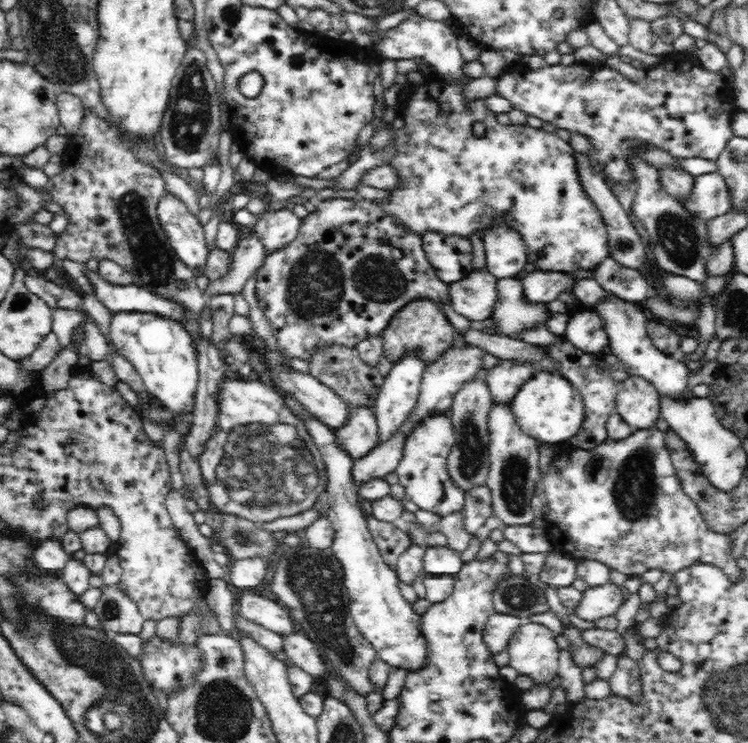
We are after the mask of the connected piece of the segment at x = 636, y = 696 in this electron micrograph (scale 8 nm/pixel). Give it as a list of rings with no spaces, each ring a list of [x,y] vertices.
[[[622,654],[618,656],[617,665],[613,676],[607,681],[613,694],[619,698],[628,699],[634,705],[640,705],[643,702],[643,696],[638,662]]]

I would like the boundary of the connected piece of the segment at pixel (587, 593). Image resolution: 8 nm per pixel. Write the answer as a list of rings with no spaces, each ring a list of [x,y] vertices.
[[[614,583],[593,586],[583,592],[582,598],[572,612],[582,620],[598,620],[612,616],[624,602],[622,590]]]

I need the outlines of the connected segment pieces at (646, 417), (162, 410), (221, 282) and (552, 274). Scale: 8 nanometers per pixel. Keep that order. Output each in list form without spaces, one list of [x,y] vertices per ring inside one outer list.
[[[634,375],[618,383],[617,413],[634,430],[650,429],[661,418],[661,394],[649,380]]]
[[[118,312],[111,316],[109,326],[109,336],[115,350],[120,353],[126,360],[130,361],[144,381],[144,389],[150,395],[150,402],[143,404],[139,394],[136,394],[130,385],[119,382],[116,388],[120,389],[122,397],[128,401],[130,407],[134,407],[141,417],[146,415],[150,421],[160,425],[168,422],[176,430],[173,417],[181,411],[193,412],[193,400],[196,394],[198,382],[198,363],[197,350],[193,343],[190,333],[182,328],[178,321],[172,320],[166,316],[157,315],[148,312]]]
[[[246,234],[238,240],[236,250],[229,254],[232,258],[228,269],[228,276],[210,281],[207,288],[207,297],[220,294],[239,294],[243,290],[248,278],[256,275],[264,264],[266,247],[257,234]]]
[[[535,270],[522,279],[524,299],[530,304],[550,303],[562,293],[568,292],[578,280],[562,271]]]

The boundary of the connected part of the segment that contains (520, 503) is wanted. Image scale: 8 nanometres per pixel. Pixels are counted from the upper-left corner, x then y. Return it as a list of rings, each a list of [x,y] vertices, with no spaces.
[[[492,400],[492,404],[490,404],[489,411],[487,412],[487,432],[490,434],[490,442],[488,442],[487,448],[490,457],[490,470],[485,484],[491,490],[493,514],[501,520],[502,525],[530,526],[536,520],[533,508],[531,507],[531,498],[534,496],[536,484],[538,484],[542,476],[538,467],[538,458],[540,458],[538,448],[540,442],[528,436],[520,428],[512,412],[511,405],[502,403],[501,400]]]

